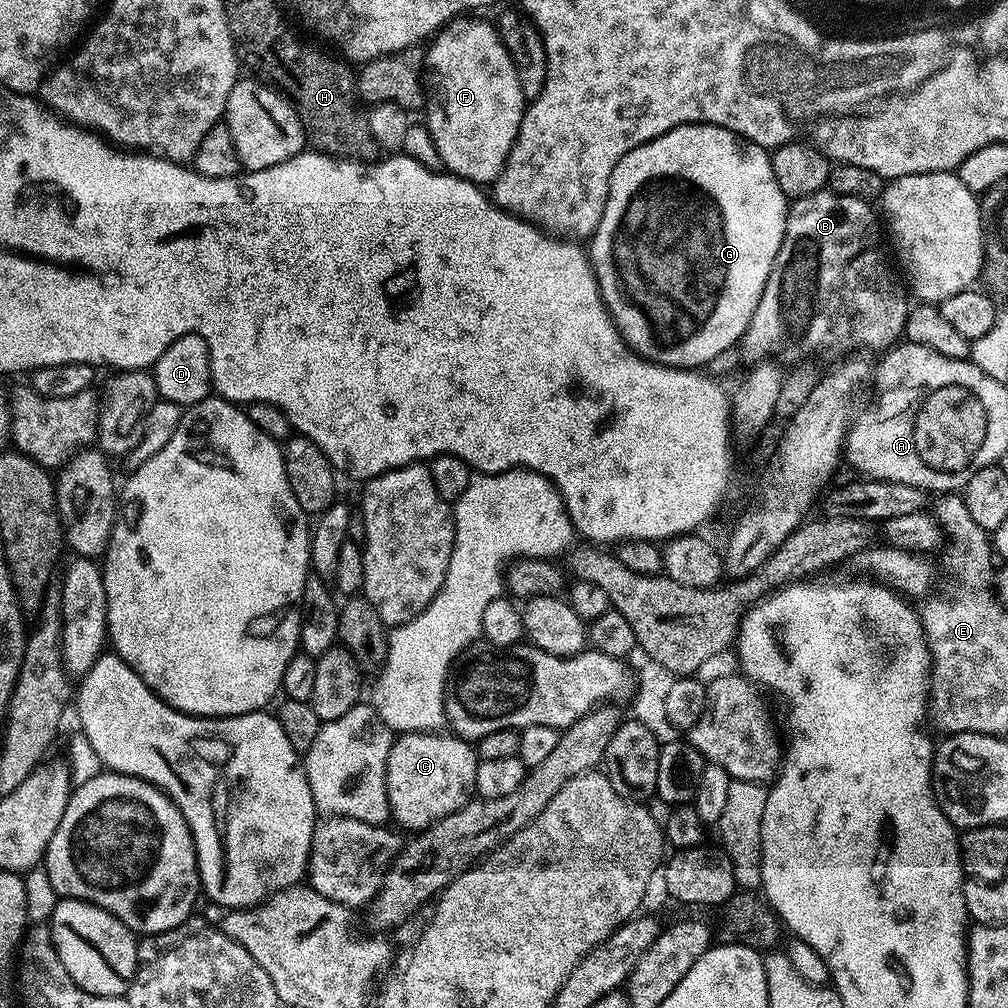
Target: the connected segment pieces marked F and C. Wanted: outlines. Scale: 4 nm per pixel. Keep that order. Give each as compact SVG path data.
M457 18L448 21L431 37L434 63L432 128L428 131L442 158L445 169L477 186L488 186L504 168L506 158L516 141L526 107L526 89L518 86L518 74L506 46L501 29L484 20Z
M426 730L399 735L394 741L387 758L387 798L391 819L406 830L425 831L429 825L447 816L459 813L471 799L476 787L479 757L473 745L452 738L443 732Z

